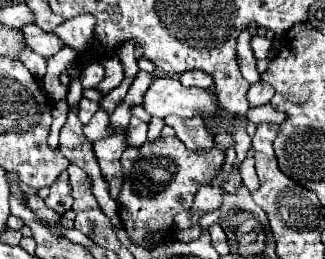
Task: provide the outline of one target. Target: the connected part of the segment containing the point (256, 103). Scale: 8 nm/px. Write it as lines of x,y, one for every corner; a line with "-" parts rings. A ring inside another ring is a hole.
262,81
254,83
248,91
248,101
250,101
250,107
260,107
260,105
266,105
270,103
270,99
274,97
274,89

